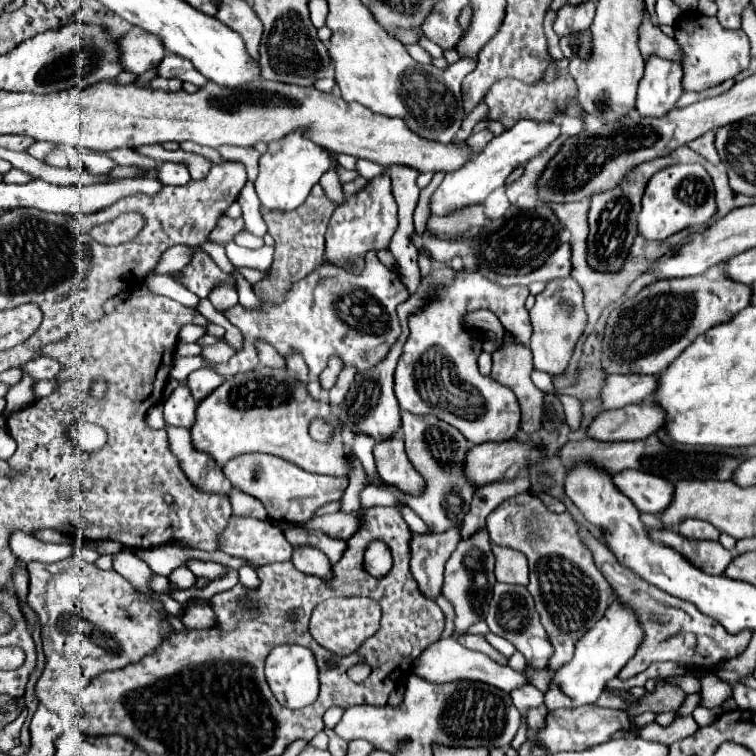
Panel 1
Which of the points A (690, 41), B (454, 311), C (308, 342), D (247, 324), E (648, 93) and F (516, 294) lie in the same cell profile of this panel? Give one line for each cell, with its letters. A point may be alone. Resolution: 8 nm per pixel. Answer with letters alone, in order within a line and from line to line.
A
B F
C D
E

